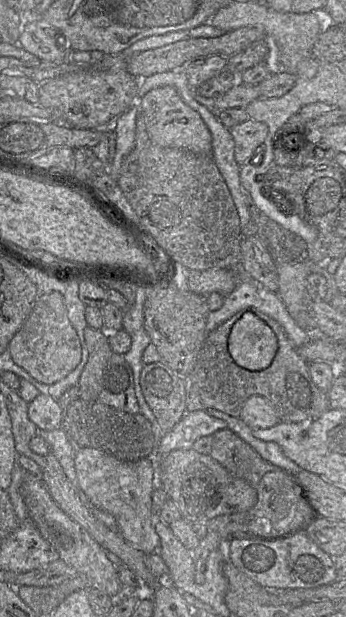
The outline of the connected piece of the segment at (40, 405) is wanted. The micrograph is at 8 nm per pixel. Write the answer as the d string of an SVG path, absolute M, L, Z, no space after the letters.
M40 393L28 403L28 417L39 430L54 430L63 427L64 409L58 400Z

